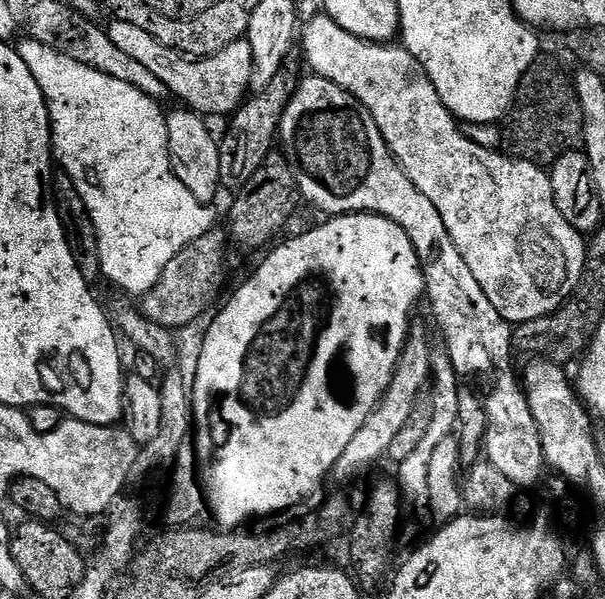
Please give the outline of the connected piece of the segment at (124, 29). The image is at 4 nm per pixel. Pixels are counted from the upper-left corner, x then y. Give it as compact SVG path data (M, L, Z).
M116 19L110 20L110 25L107 25L107 32L109 34L109 38L111 39L111 43L115 43L115 47L119 47L119 51L124 51L128 57L131 59L135 59L140 63L143 67L147 67L147 71L151 71L151 75L155 75L155 79L159 79L165 86L168 87L170 94L175 98L178 97L180 104L182 106L188 107L193 110L195 113L199 113L204 115L206 118L214 119L213 117L222 117L222 119L228 118L230 115L237 112L238 109L241 108L243 102L250 96L251 90L249 88L249 84L251 83L251 67L253 66L253 56L251 55L251 43L248 39L242 39L236 41L235 43L231 43L227 47L223 47L223 51L219 51L218 53L212 53L209 56L198 56L194 59L192 56L186 55L184 53L176 53L175 50L167 48L163 43L159 43L155 40L151 35L147 35L147 31L142 31L140 27L135 27L135 23L127 23L126 21L119 21Z

